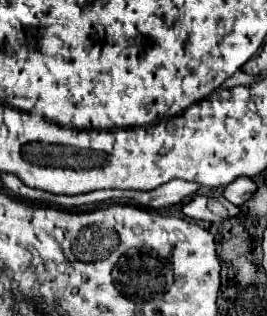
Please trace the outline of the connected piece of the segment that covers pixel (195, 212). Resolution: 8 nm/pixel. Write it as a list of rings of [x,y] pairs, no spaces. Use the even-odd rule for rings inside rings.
[[[196,196],[188,204],[184,204],[182,212],[194,220],[206,220],[206,222],[224,222],[228,218],[234,218],[240,208],[232,202],[228,202],[224,196],[220,198],[208,198],[208,196]]]

